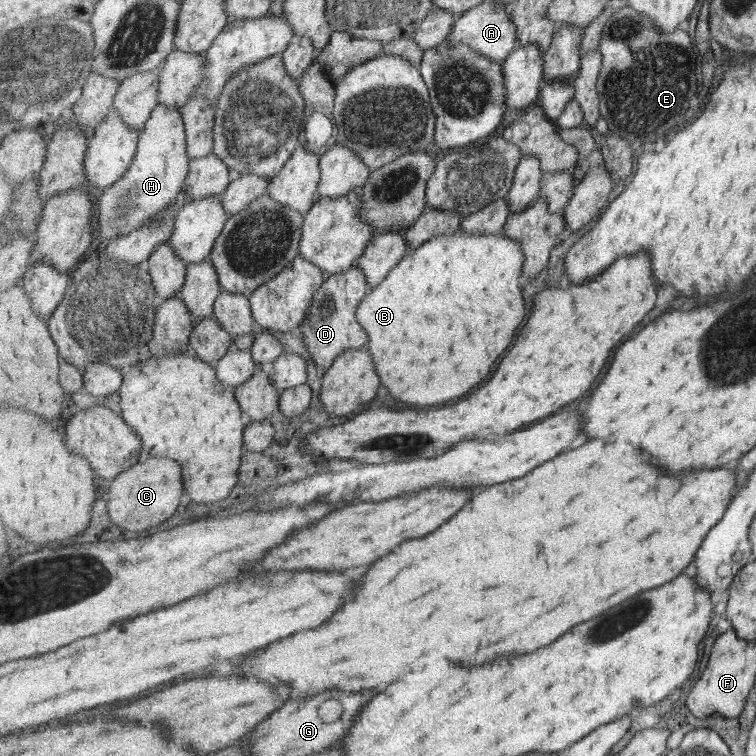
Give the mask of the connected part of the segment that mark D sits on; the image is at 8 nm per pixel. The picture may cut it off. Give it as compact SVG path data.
M353 266L348 271L328 277L321 285L321 290L313 295L309 316L301 323L299 331L304 335L304 344L316 366L329 368L343 352L367 346L369 334L357 320L357 309L370 290L365 272Z

